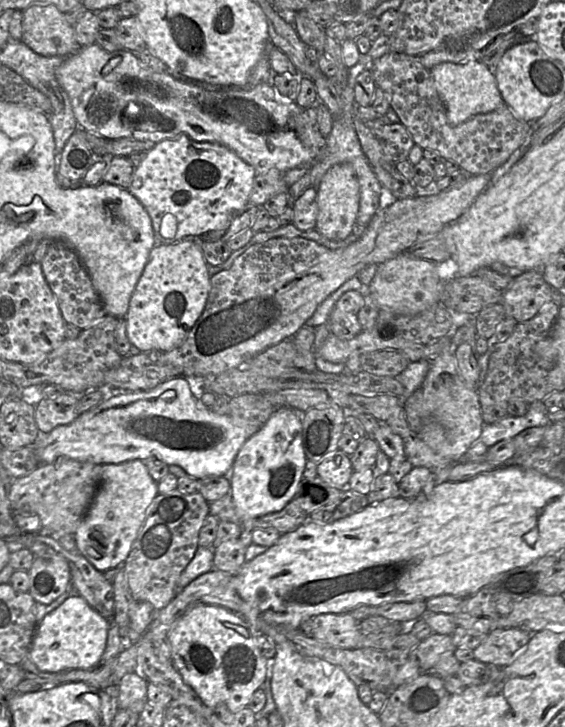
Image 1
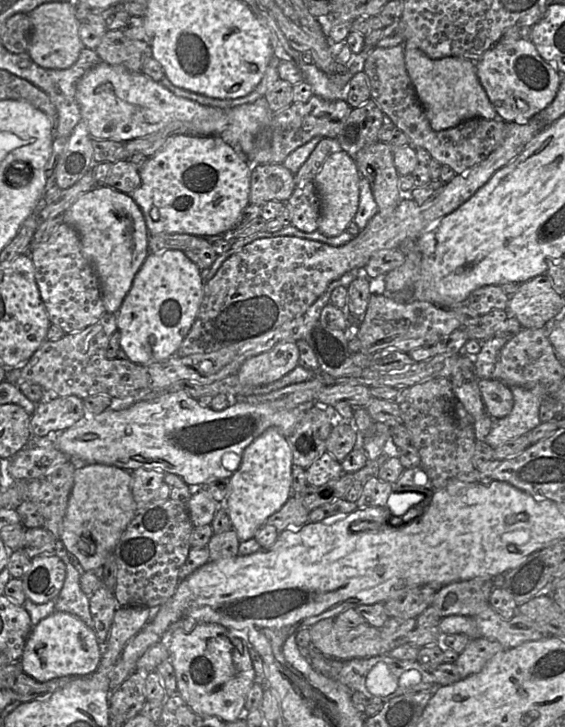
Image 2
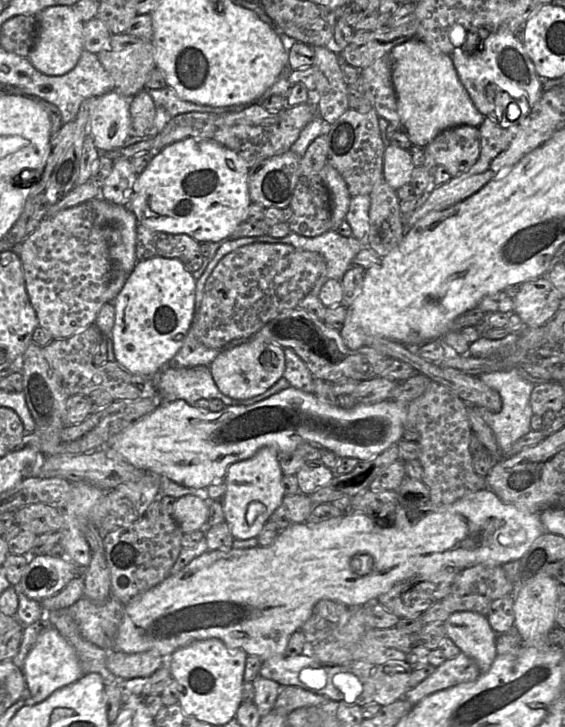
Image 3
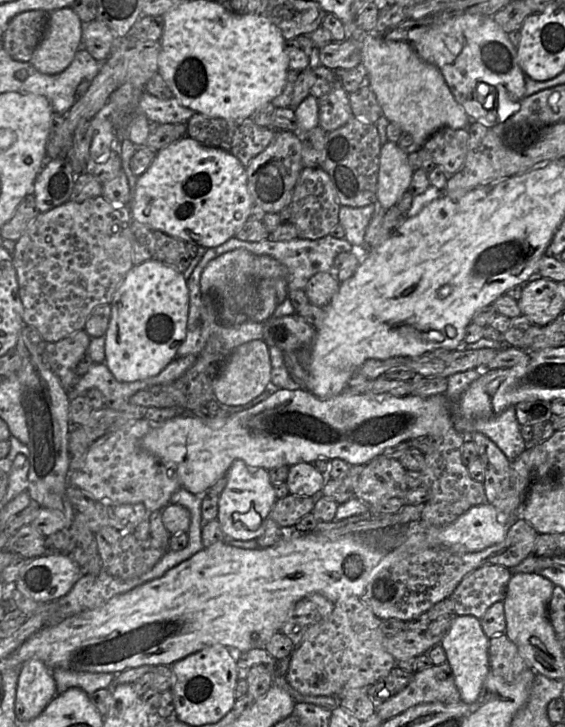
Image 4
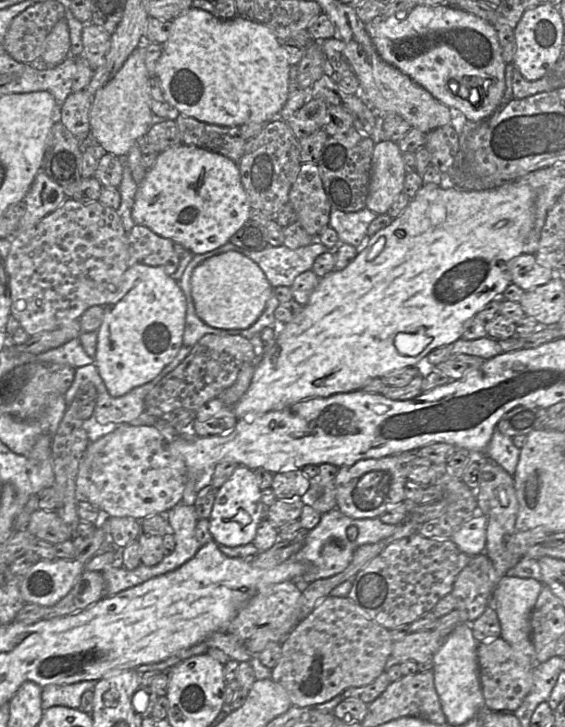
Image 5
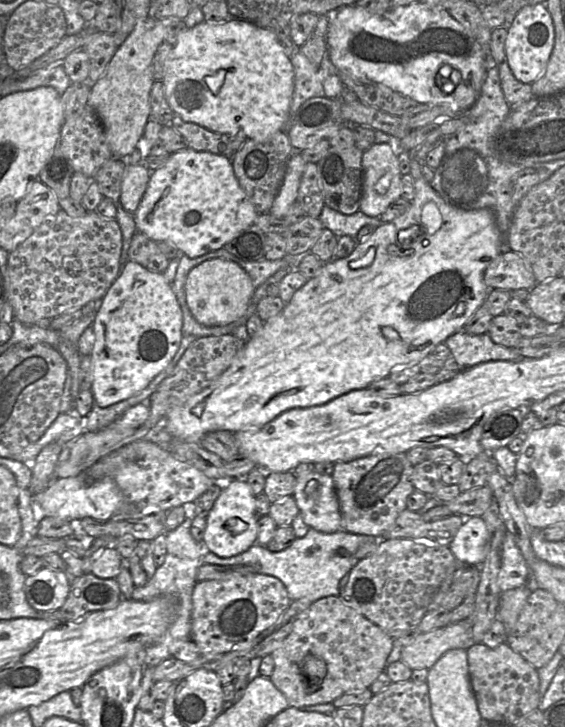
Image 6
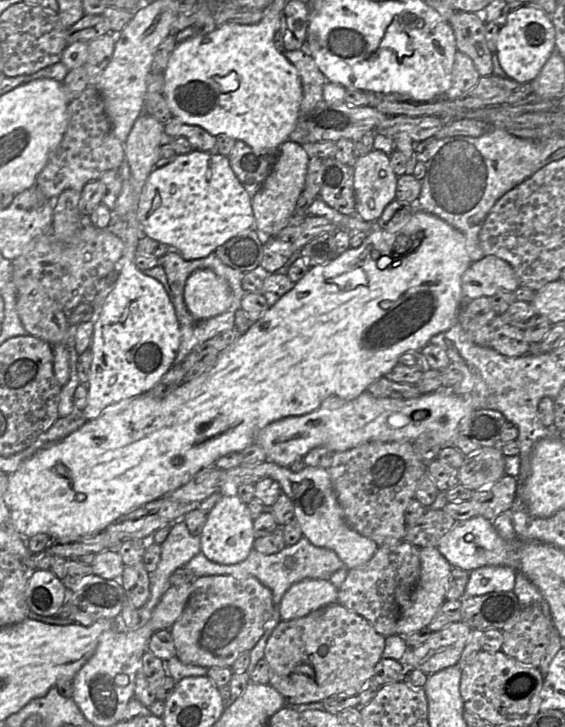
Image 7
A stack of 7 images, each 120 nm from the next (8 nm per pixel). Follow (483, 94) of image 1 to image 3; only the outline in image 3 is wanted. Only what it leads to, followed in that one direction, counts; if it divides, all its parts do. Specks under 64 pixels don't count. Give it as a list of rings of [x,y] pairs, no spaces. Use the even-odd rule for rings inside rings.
[[[414,37],[396,45],[390,51],[392,83],[397,97],[397,111],[403,130],[412,146],[425,148],[442,131],[461,125],[479,127],[485,119],[473,104],[459,79],[450,55],[434,51],[419,38]]]

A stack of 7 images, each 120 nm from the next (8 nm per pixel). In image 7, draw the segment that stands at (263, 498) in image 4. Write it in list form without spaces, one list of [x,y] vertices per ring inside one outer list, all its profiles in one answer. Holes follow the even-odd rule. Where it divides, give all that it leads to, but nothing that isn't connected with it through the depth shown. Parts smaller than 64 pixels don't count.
[[[222,495],[207,514],[205,525],[199,537],[200,552],[210,561],[231,565],[245,560],[253,549],[255,540],[253,520],[247,504],[243,503],[237,495]]]

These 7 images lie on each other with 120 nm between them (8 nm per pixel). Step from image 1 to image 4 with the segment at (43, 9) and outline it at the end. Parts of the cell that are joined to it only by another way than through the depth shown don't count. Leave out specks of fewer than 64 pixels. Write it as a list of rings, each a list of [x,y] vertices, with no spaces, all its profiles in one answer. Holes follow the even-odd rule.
[[[71,7],[50,12],[45,34],[30,60],[33,67],[47,75],[64,71],[81,49],[82,24]]]

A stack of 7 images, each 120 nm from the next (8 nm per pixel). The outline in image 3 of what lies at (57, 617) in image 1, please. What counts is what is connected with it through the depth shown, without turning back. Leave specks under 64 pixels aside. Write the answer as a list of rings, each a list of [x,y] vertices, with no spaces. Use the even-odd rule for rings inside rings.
[[[50,624],[44,625],[34,646],[28,653],[22,671],[26,681],[26,705],[35,705],[57,690],[79,680],[84,674],[72,645]]]

